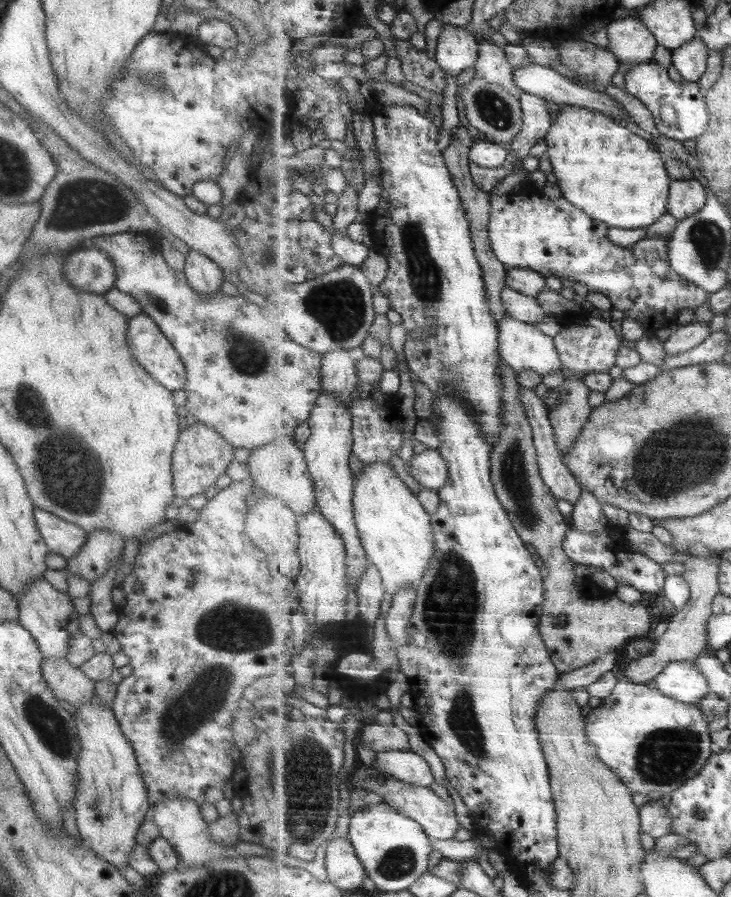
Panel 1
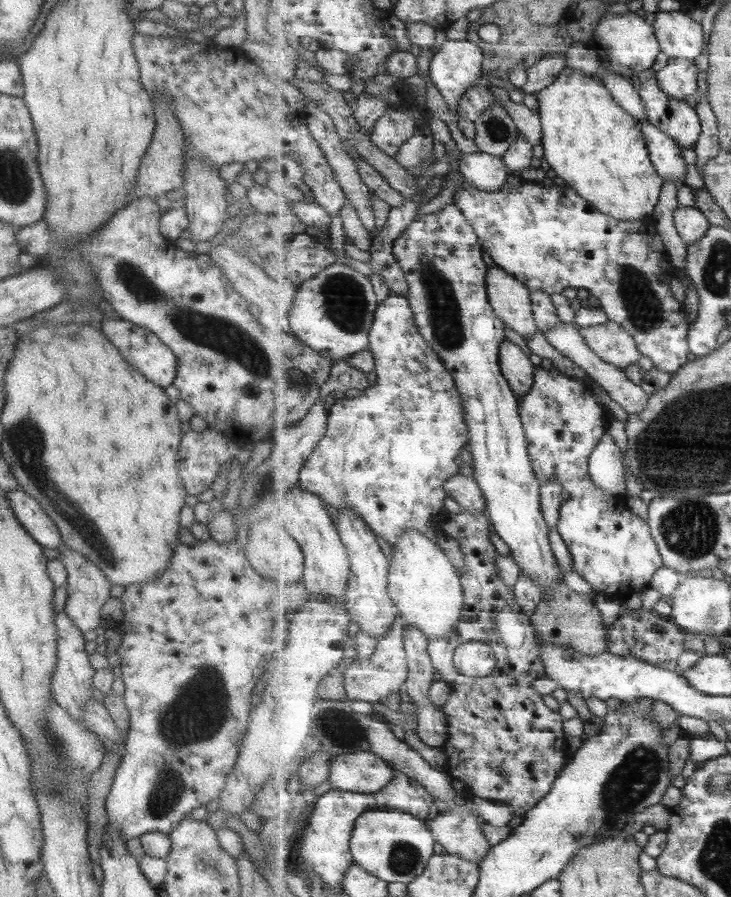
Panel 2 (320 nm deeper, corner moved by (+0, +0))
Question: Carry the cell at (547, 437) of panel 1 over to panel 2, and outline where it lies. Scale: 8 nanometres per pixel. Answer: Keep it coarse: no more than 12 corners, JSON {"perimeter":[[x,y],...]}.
{"perimeter":[[506,340],[502,373],[521,398],[532,389],[536,366],[523,348]]}

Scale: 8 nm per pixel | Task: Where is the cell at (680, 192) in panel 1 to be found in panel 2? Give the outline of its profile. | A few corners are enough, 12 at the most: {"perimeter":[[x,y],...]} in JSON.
{"perimeter":[[697,206],[675,211],[677,230],[688,247],[705,238],[711,225]]}

